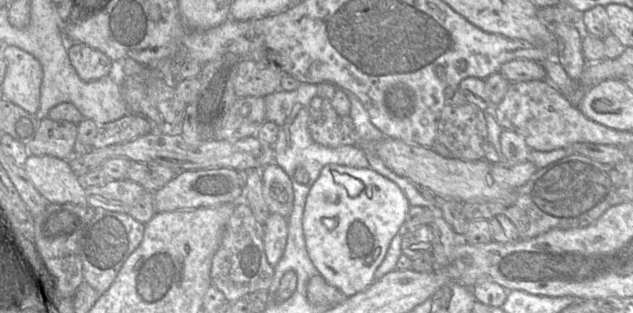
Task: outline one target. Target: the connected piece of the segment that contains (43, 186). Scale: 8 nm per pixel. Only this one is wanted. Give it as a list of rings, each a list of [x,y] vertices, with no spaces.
[[[31,155],[23,167],[34,187],[49,203],[88,206],[82,177],[73,173],[69,160]]]

